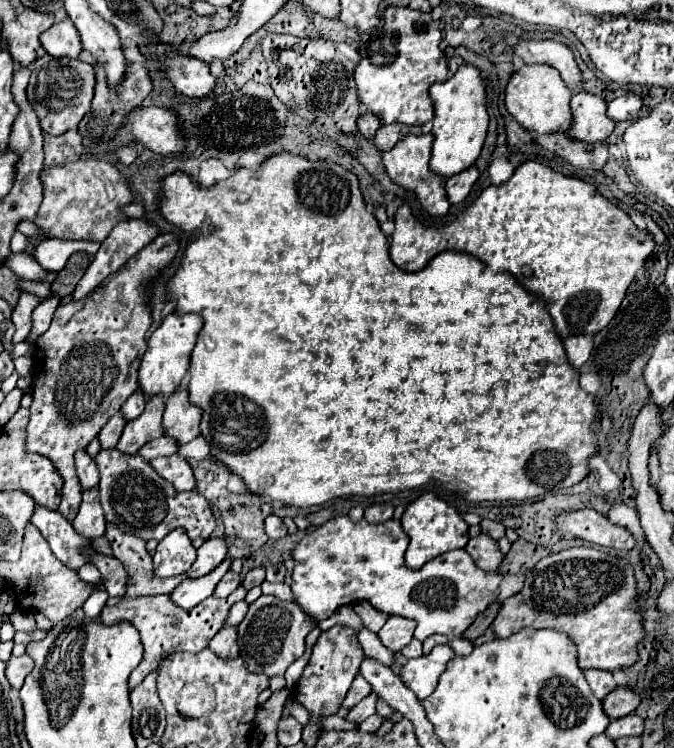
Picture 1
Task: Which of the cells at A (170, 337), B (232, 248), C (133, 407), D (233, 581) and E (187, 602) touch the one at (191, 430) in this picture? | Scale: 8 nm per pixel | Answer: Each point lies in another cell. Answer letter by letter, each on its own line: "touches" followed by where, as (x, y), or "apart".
A: touches (175, 391)
B: touches (195, 405)
C: apart
D: apart
E: apart

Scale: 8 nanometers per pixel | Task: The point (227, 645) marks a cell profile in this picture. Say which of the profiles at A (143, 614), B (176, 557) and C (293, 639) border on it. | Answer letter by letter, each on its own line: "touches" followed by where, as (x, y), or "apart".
A: touches (213, 637)
B: apart
C: touches (237, 642)

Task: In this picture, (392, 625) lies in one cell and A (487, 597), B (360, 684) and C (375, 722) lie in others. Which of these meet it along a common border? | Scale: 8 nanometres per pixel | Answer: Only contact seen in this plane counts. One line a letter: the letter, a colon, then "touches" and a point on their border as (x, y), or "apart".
A: touches (407, 618)
B: apart
C: apart

